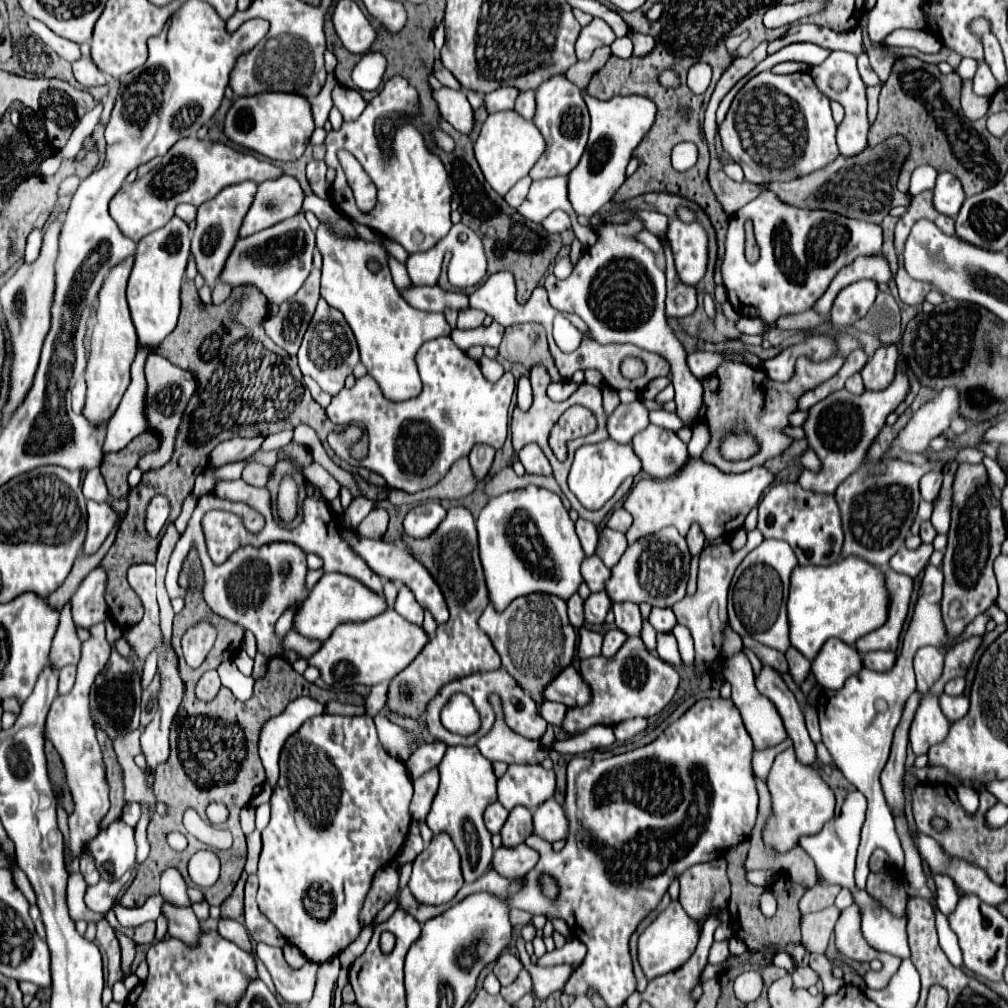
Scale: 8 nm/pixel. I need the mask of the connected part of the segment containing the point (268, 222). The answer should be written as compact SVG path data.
M289 175L275 181L265 181L257 187L255 201L241 225L241 237L249 237L287 217L293 217L301 209L305 197L297 179Z

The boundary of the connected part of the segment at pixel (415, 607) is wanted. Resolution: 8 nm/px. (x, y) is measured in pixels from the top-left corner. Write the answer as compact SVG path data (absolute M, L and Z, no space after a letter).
M407 585L399 587L399 595L397 595L397 601L395 601L395 611L411 623L417 623L417 625L423 623L423 609L415 601L415 595L411 593L411 589Z

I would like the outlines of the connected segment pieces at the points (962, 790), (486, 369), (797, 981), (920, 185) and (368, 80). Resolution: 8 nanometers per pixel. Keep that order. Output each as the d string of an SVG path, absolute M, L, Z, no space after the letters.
M957 787L957 795L963 809L967 809L969 813L975 813L975 807L979 807L979 791L971 787Z
M486 356L479 359L479 365L481 365L483 375L485 375L489 381L497 381L504 373L504 368L500 363Z
M810 966L798 967L792 974L795 987L809 988L819 981L819 976Z
M917 167L913 171L911 177L911 187L909 187L909 195L917 195L925 189L933 189L935 187L935 179L937 179L937 171L933 167Z
M369 53L361 57L357 67L353 69L353 83L363 91L375 91L381 83L385 71L385 57L381 53Z

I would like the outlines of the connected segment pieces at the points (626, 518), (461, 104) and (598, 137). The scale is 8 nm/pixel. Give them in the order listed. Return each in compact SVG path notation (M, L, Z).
M617 507L613 509L611 517L609 517L609 523L607 527L615 529L615 531L621 531L621 533L627 533L627 529L633 525L633 519L631 519L631 513L627 513L623 507Z
M443 87L441 91L433 91L435 101L439 103L441 115L461 133L471 135L473 131L473 109L463 91L453 91Z
M585 95L585 103L591 113L591 133L587 149L579 165L569 173L569 197L578 216L596 214L625 181L627 163L633 157L635 147L643 141L657 117L657 105L649 97L641 95L617 95L609 101L599 101Z

